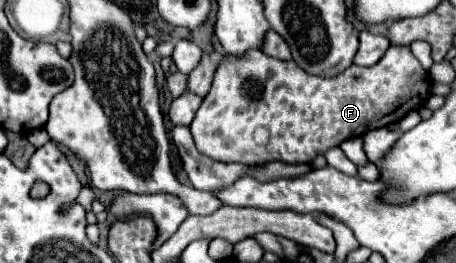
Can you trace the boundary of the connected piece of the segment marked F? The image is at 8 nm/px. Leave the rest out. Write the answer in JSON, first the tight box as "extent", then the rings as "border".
{"extent":[190,46,430,166],"border":[[[390,46],[382,60],[370,68],[350,66],[340,72],[336,78],[312,76],[300,70],[296,62],[268,58],[260,50],[250,50],[248,54],[236,58],[226,56],[216,68],[214,82],[202,106],[198,108],[190,132],[200,154],[216,162],[238,162],[246,166],[258,166],[264,162],[292,162],[292,164],[310,164],[320,152],[340,146],[344,140],[362,136],[374,128],[384,128],[394,122],[400,122],[406,112],[414,110],[430,96],[430,76],[422,70],[420,62],[412,56],[408,46]]]}

